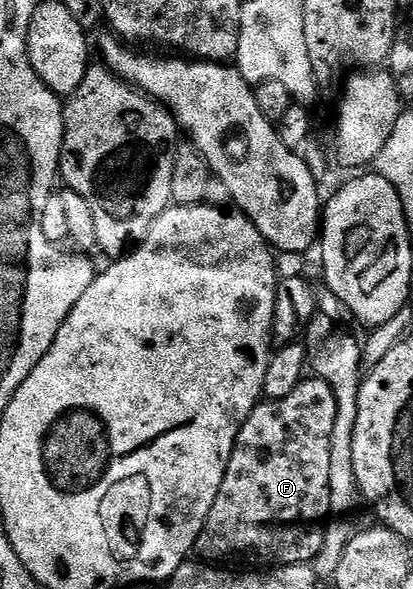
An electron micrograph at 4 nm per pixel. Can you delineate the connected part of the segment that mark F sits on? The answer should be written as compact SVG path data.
M304 378L279 400L263 399L246 415L240 426L224 482L208 510L208 518L198 535L196 552L206 562L226 562L239 556L255 560L258 566L310 564L324 546L326 516L330 510L332 474L332 430L338 413L338 399L327 380Z

